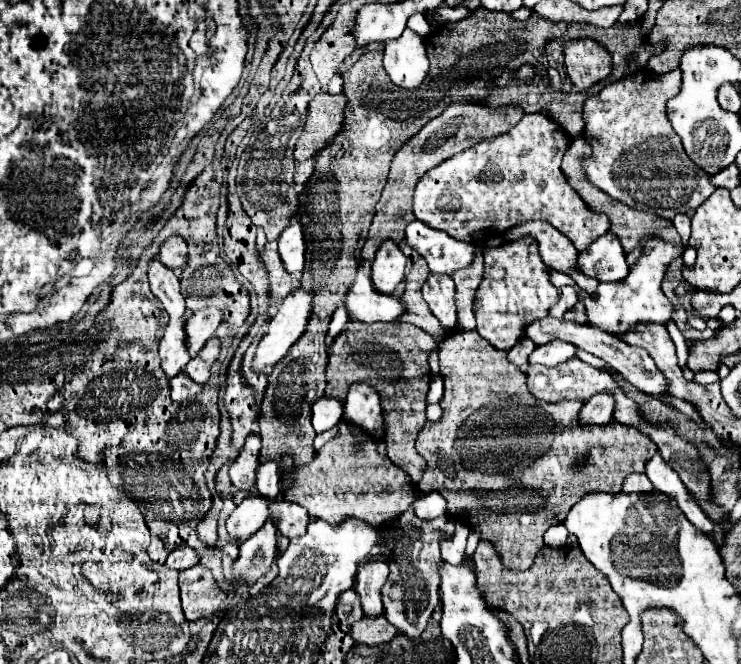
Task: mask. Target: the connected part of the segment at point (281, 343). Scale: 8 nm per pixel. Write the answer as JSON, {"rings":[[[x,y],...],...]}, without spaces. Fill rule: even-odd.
{"rings":[[[304,289],[290,291],[276,315],[268,321],[268,333],[260,339],[256,355],[252,359],[252,371],[262,373],[266,367],[276,365],[288,349],[298,341],[308,323],[308,313],[312,313],[312,295]]]}

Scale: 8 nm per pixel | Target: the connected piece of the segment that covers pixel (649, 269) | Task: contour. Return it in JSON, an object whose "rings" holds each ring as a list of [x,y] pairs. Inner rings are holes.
{"rings":[[[650,239],[646,243],[646,251],[642,253],[642,257],[638,259],[638,263],[630,269],[630,273],[626,275],[624,281],[618,283],[600,283],[596,293],[588,293],[586,289],[582,289],[578,283],[564,273],[552,271],[550,280],[557,288],[565,285],[570,285],[576,289],[578,299],[584,303],[586,309],[586,317],[588,317],[588,325],[600,327],[602,331],[610,333],[612,337],[622,337],[626,331],[636,329],[638,325],[668,325],[668,321],[674,315],[674,305],[668,301],[668,297],[662,291],[662,277],[664,271],[668,267],[668,263],[682,255],[684,247],[672,245],[672,243],[664,243],[660,239]]]}

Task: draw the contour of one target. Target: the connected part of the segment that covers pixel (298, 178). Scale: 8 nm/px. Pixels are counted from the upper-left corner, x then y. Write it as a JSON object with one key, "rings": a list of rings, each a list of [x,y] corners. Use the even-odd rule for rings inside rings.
{"rings":[[[307,160],[304,161],[304,163],[298,163],[298,165],[296,165],[296,172],[294,173],[295,190],[299,192],[303,189],[304,183],[312,177],[312,171],[314,171],[314,163],[312,163],[312,160]]]}

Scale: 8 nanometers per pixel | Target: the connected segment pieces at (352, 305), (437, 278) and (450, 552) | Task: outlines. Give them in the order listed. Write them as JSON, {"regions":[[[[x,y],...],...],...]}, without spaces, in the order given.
{"regions":[[[[370,261],[360,263],[356,281],[346,297],[346,307],[348,307],[350,319],[362,321],[362,323],[396,321],[396,317],[400,317],[406,309],[400,295],[386,295],[374,289]]],[[[430,273],[422,285],[424,301],[428,303],[434,317],[444,327],[446,335],[458,331],[458,309],[456,309],[456,285],[450,277],[440,273]]],[[[456,521],[456,531],[452,537],[442,537],[440,539],[440,553],[442,553],[442,561],[450,563],[450,565],[460,565],[462,557],[464,557],[464,549],[466,549],[466,537],[470,533],[470,527],[462,521]]]]}

